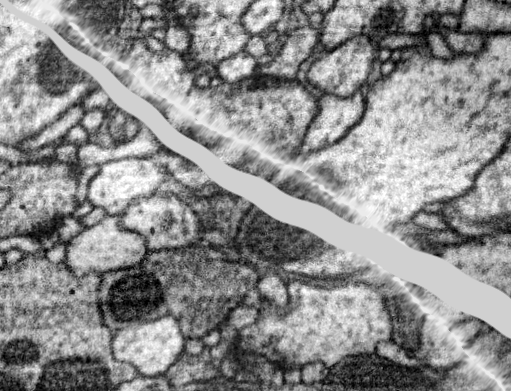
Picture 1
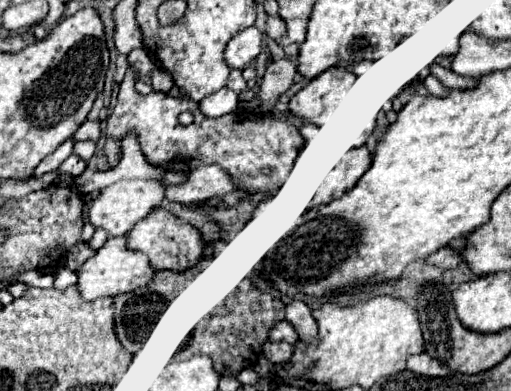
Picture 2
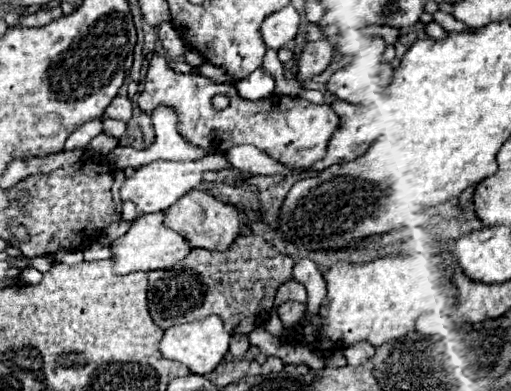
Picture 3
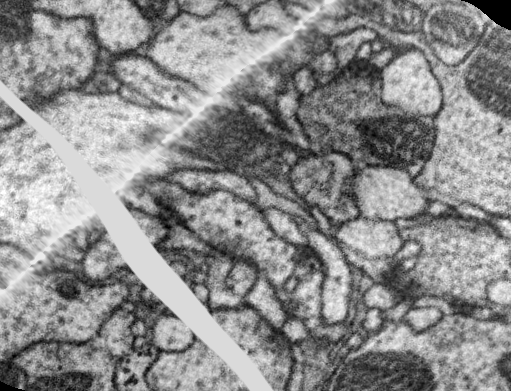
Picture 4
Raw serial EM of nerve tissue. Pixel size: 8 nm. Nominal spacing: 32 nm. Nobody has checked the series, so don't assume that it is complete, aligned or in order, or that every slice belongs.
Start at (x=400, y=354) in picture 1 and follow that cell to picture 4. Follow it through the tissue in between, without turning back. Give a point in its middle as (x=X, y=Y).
(x=190, y=0)

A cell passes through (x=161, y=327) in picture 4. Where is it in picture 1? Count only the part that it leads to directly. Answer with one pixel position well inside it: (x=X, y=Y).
(x=266, y=12)

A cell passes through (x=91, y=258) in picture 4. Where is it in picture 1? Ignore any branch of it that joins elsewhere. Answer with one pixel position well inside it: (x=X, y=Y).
(x=343, y=70)

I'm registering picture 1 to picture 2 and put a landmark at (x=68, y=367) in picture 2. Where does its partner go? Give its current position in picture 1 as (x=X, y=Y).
(x=51, y=340)

